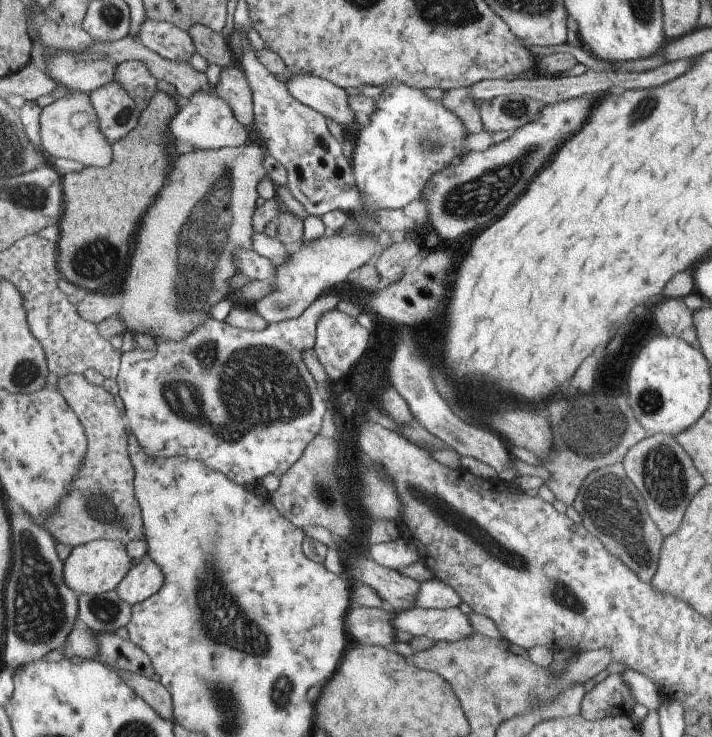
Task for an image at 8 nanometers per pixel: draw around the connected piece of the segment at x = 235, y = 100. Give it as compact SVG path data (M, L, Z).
M239 64L225 67L219 80L218 94L227 100L228 106L233 106L237 120L244 126L255 122L255 100L247 74Z

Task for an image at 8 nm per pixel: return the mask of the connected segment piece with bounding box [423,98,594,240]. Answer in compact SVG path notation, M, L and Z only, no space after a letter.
M569 98L557 104L546 105L539 118L519 128L511 137L494 144L484 152L468 152L461 164L451 164L437 172L429 186L425 186L425 200L429 200L429 227L433 237L455 240L471 230L485 228L495 218L503 216L509 206L529 188L537 172L549 162L549 158L575 132L579 132L594 102L587 98Z

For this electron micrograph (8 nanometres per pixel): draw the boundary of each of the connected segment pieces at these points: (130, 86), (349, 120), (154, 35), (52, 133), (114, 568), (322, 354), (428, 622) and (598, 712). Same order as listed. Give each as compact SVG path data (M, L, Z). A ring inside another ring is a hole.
M131 60L117 63L115 81L119 82L135 100L135 104L145 109L157 94L157 78L149 72L145 62Z
M293 72L285 84L297 100L331 118L342 128L355 122L355 112L349 104L347 90L336 86L333 82L313 74Z
M147 17L139 28L137 38L146 48L175 62L190 62L198 52L189 31L179 28L173 22Z
M69 90L71 96L54 100L41 114L42 149L49 160L67 159L83 164L84 167L107 167L113 162L113 145L101 132L97 112L88 94Z
M101 539L75 547L64 562L65 582L78 594L91 593L101 596L115 590L131 572L133 557L125 543L115 539Z
M336 308L327 312L325 316L321 316L319 324L317 324L314 350L331 380L336 381L343 378L357 364L357 360L365 354L365 350L369 349L369 342L371 342L369 336L371 336L369 330L365 326L361 326L356 318Z
M421 606L411 608L408 611L397 611L394 625L401 632L408 632L413 636L428 636L438 641L460 641L468 639L476 634L470 616L459 607L446 609L424 609Z
M623 674L607 676L585 695L582 715L589 720L601 720L615 715L629 716L637 703L629 692Z

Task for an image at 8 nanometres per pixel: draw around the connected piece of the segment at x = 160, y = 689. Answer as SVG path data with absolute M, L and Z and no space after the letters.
M125 669L115 670L119 672L122 679L127 682L139 697L142 697L151 705L165 720L174 718L174 700L169 689L157 680L151 680L148 676L140 675Z

